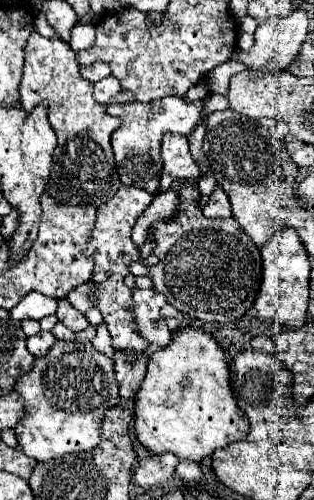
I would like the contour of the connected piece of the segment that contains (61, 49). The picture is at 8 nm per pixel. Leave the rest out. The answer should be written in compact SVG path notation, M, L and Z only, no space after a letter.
M33 32L25 44L25 66L21 80L23 110L31 112L37 104L47 102L47 118L57 134L57 150L49 174L49 196L71 206L89 204L99 208L121 188L111 150L111 134L121 126L119 118L105 112L105 106L93 100L93 84L79 74L77 54L59 38L43 38Z

